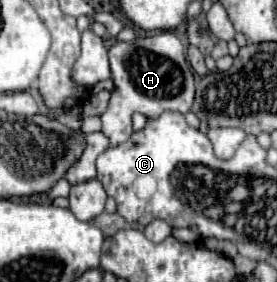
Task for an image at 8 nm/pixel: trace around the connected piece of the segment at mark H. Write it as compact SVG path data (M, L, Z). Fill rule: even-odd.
M164 31L152 37L138 37L130 43L116 41L110 49L110 69L114 89L110 105L102 115L102 133L110 139L110 145L120 145L132 135L132 113L144 113L146 117L160 115L162 111L188 113L194 103L194 73L186 61L184 47L172 31Z

